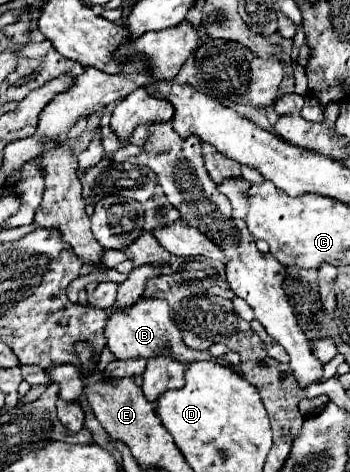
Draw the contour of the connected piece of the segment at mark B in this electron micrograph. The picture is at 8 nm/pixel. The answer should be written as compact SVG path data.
M139 299L139 303L135 303L131 309L125 309L125 311L111 309L109 323L105 327L105 337L107 337L107 347L111 349L115 359L121 359L121 361L139 359L139 357L151 359L155 355L163 355L165 349L169 349L169 357L183 363L183 365L191 365L195 361L209 361L211 359L215 363L223 363L223 365L231 367L233 371L239 371L231 363L225 363L217 357L213 357L209 351L189 349L181 339L181 331L173 321L173 315L169 311L167 301L163 301L163 299Z

